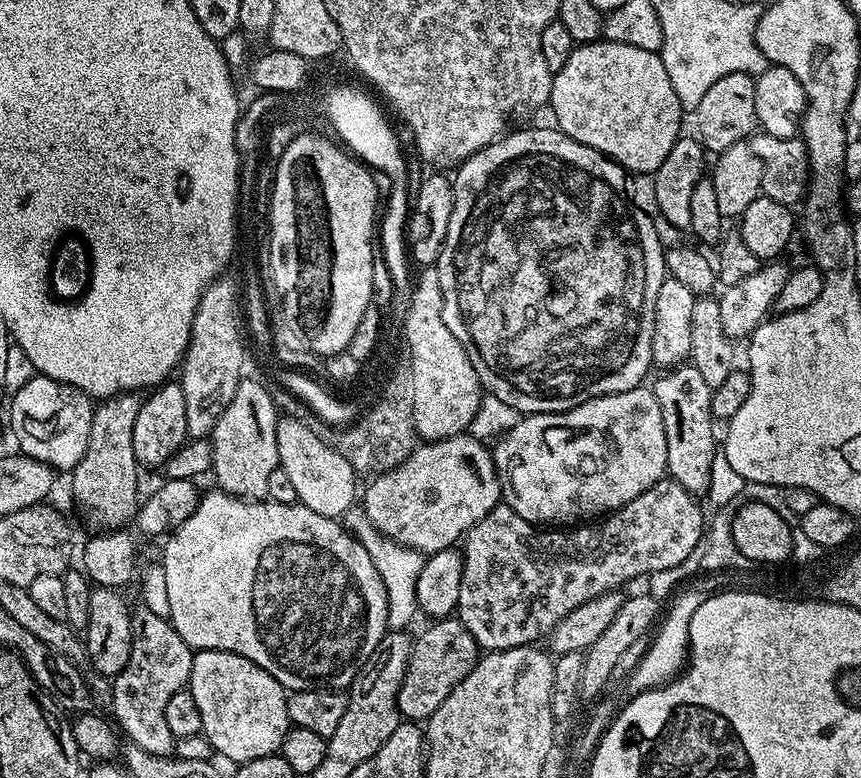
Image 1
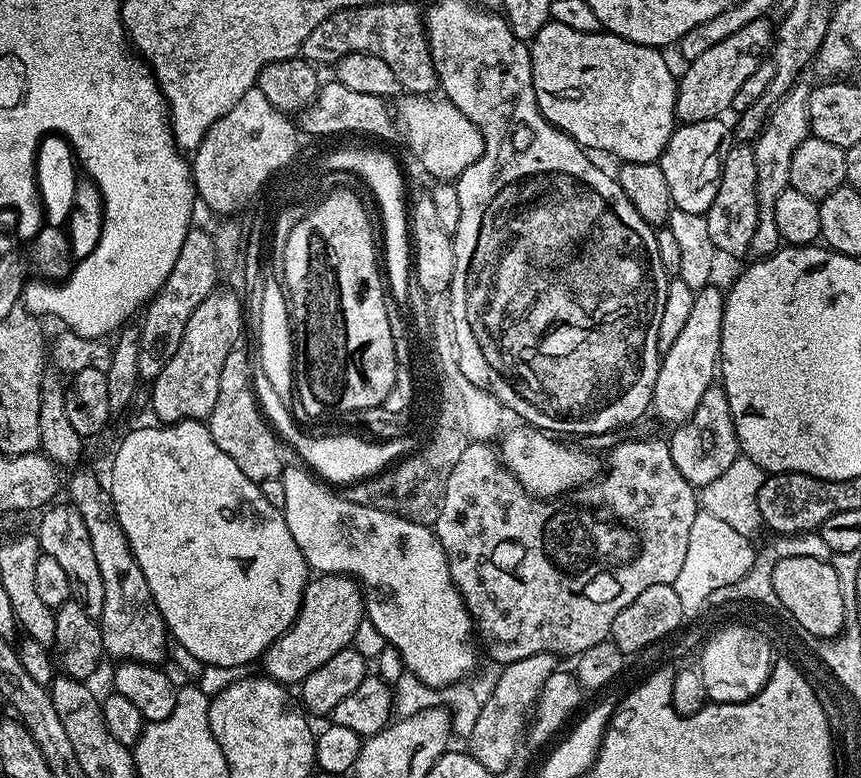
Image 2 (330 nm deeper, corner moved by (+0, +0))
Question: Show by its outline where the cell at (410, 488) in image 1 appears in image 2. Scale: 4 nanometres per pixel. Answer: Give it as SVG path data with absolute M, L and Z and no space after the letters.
M320 574L312 579L316 580L310 581L309 584L307 581L303 585L300 603L296 609L296 621L267 648L262 657L263 675L285 686L299 686L310 674L314 674L314 670L318 670L318 666L326 666L326 662L330 662L330 658L334 658L338 650L353 643L352 639L355 638L360 623L363 625L366 620L361 585L351 576Z

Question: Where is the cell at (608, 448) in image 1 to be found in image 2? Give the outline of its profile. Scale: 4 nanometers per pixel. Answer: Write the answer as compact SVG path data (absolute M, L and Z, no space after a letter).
M517 426L504 433L498 444L498 455L508 471L518 478L523 488L534 496L555 498L564 493L591 484L602 472L602 464L595 460L591 451L579 446L571 448L568 444L559 444L555 435L542 432L531 426Z

